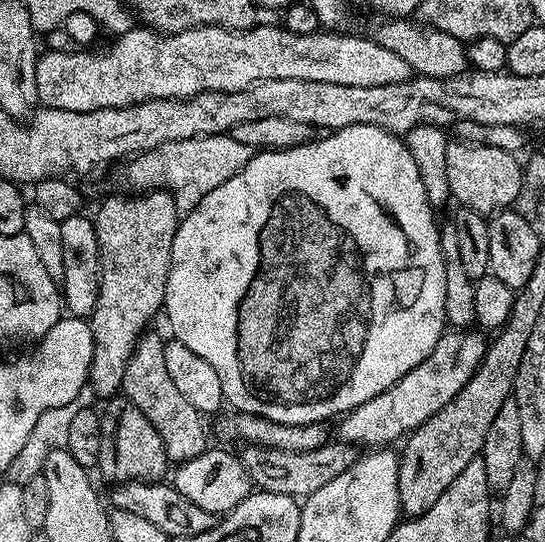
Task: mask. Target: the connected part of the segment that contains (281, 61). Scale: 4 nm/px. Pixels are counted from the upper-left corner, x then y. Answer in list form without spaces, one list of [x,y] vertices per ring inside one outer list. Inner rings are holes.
[[[254,25],[248,29],[230,29],[227,27],[193,27],[187,31],[179,31],[176,33],[156,33],[151,29],[140,29],[141,31],[136,31],[136,29],[130,29],[125,32],[124,35],[116,36],[112,41],[113,44],[110,45],[106,51],[88,51],[88,49],[82,49],[73,53],[63,53],[46,50],[44,54],[40,56],[37,60],[37,98],[40,100],[44,106],[54,107],[55,109],[67,109],[68,111],[94,111],[95,109],[119,109],[120,107],[133,107],[136,103],[146,103],[149,99],[193,99],[197,95],[202,95],[208,91],[218,91],[219,93],[235,93],[236,91],[242,91],[247,89],[251,85],[255,85],[259,81],[271,81],[272,79],[286,79],[287,77],[295,77],[295,81],[327,81],[331,85],[356,85],[356,87],[371,89],[375,85],[399,85],[400,83],[406,83],[409,79],[414,78],[415,73],[407,65],[407,61],[403,61],[403,57],[399,57],[399,53],[391,53],[391,49],[383,49],[383,45],[379,45],[376,41],[376,38],[369,37],[369,39],[364,39],[361,35],[337,35],[341,33],[334,33],[329,29],[319,29],[314,33],[314,35],[300,35],[299,33],[291,33],[288,31],[284,25],[277,25],[277,27],[261,27],[262,25]]]

